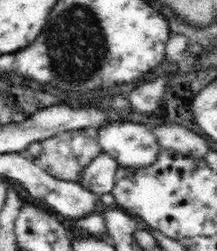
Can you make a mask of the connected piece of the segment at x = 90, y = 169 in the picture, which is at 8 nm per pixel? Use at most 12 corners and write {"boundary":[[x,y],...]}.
{"boundary":[[99,153],[79,183],[99,195],[115,186],[118,162]]}

